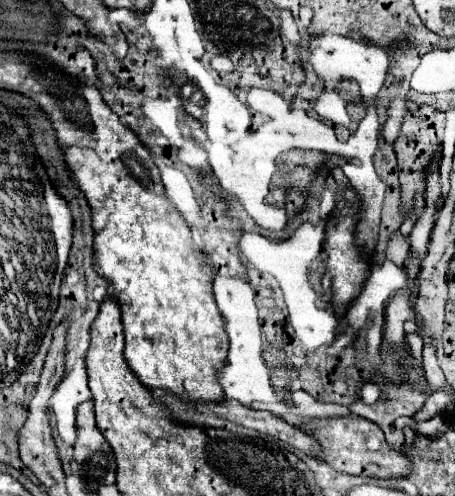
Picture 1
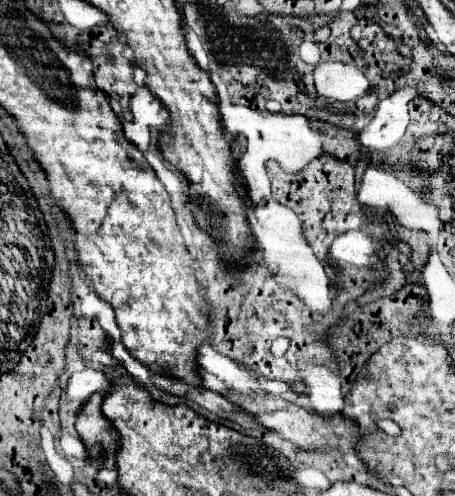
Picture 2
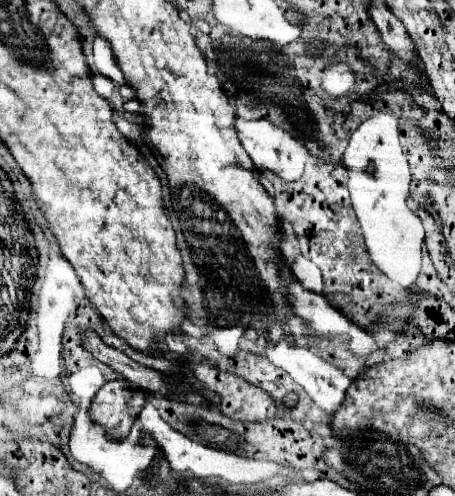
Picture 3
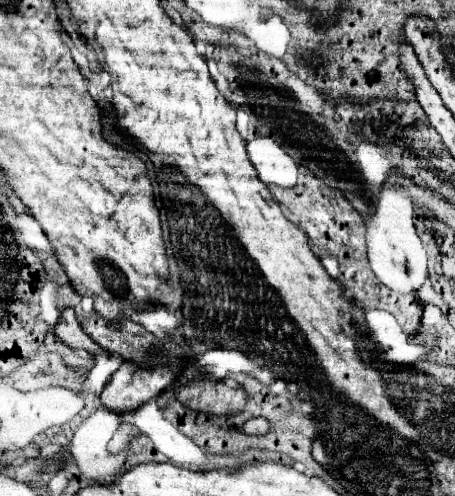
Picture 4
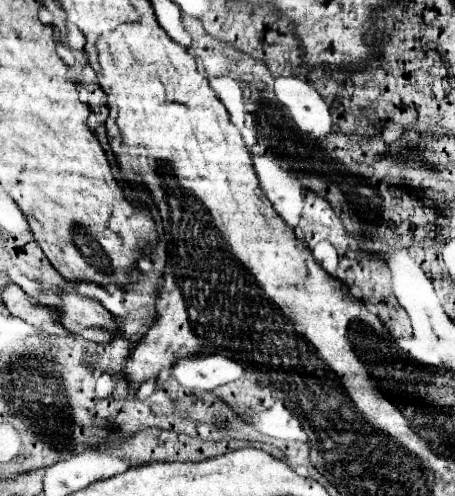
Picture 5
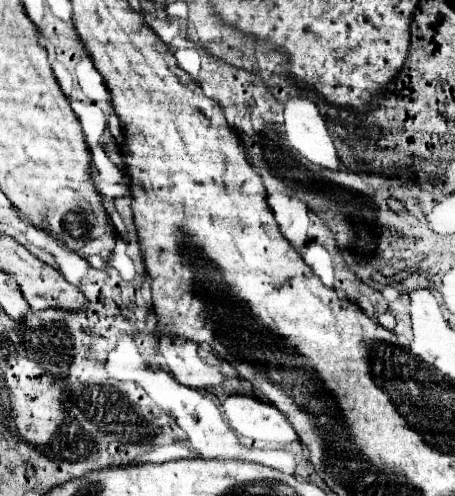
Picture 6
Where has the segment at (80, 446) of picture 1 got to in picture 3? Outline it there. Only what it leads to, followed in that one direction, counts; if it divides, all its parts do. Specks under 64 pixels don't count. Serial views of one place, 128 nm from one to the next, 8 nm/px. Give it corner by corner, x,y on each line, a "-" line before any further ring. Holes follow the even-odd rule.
118,380
106,382
92,400
90,416
118,440
130,434
134,420
146,402
146,390
136,390

